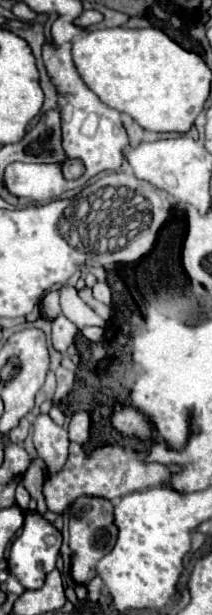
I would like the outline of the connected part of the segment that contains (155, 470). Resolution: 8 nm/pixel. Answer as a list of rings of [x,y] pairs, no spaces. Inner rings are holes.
[[[71,442],[69,458],[67,458],[65,466],[59,472],[47,476],[47,480],[43,484],[43,496],[47,500],[47,508],[51,512],[61,514],[79,496],[99,496],[99,498],[115,500],[115,498],[121,498],[129,492],[137,492],[137,490],[153,488],[153,486],[163,486],[169,480],[169,476],[179,472],[179,470],[181,470],[181,466],[177,466],[177,464],[165,466],[159,462],[145,462],[143,458],[137,456],[137,452],[133,448],[107,444],[101,448],[95,448],[91,454],[87,454],[81,444]]]

